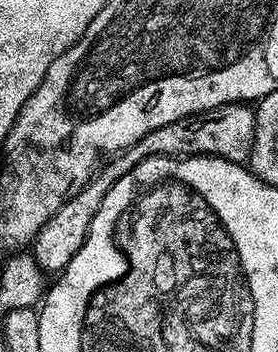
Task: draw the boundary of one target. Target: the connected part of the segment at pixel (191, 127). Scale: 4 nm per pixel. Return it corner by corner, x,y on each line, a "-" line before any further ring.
231,102
218,108
203,110
197,114
186,116
182,120
174,120
174,124
166,124
162,128
154,128
142,140
138,140
130,148
121,150
119,154
107,159
94,177
70,200
46,220
46,224
36,234
30,250
42,270
59,272
72,257
82,248
86,236
90,232
90,224
94,224
94,216
98,216
98,208
102,208
102,200
130,168
142,164
147,158
225,158
231,162
247,163
248,153
252,150
252,140
256,118
251,105
243,102

